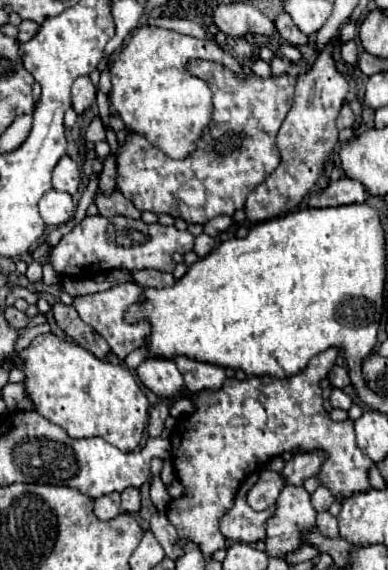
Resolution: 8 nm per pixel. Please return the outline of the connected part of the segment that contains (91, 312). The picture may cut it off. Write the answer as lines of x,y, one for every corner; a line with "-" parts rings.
122,283
122,285
116,285
108,291
100,291
100,293
90,293
86,297
74,297
74,307
80,315
80,319
84,323
88,323
92,329
96,329
110,345
112,353
118,357
118,359
124,359
128,353
132,353
134,349
146,345
148,337
150,337
150,331
152,331
152,325
150,321
146,319
140,319
136,323
128,323
124,317
126,317
126,309
130,309
130,305
134,303
140,303
144,301
144,289
142,285
136,285
136,283

